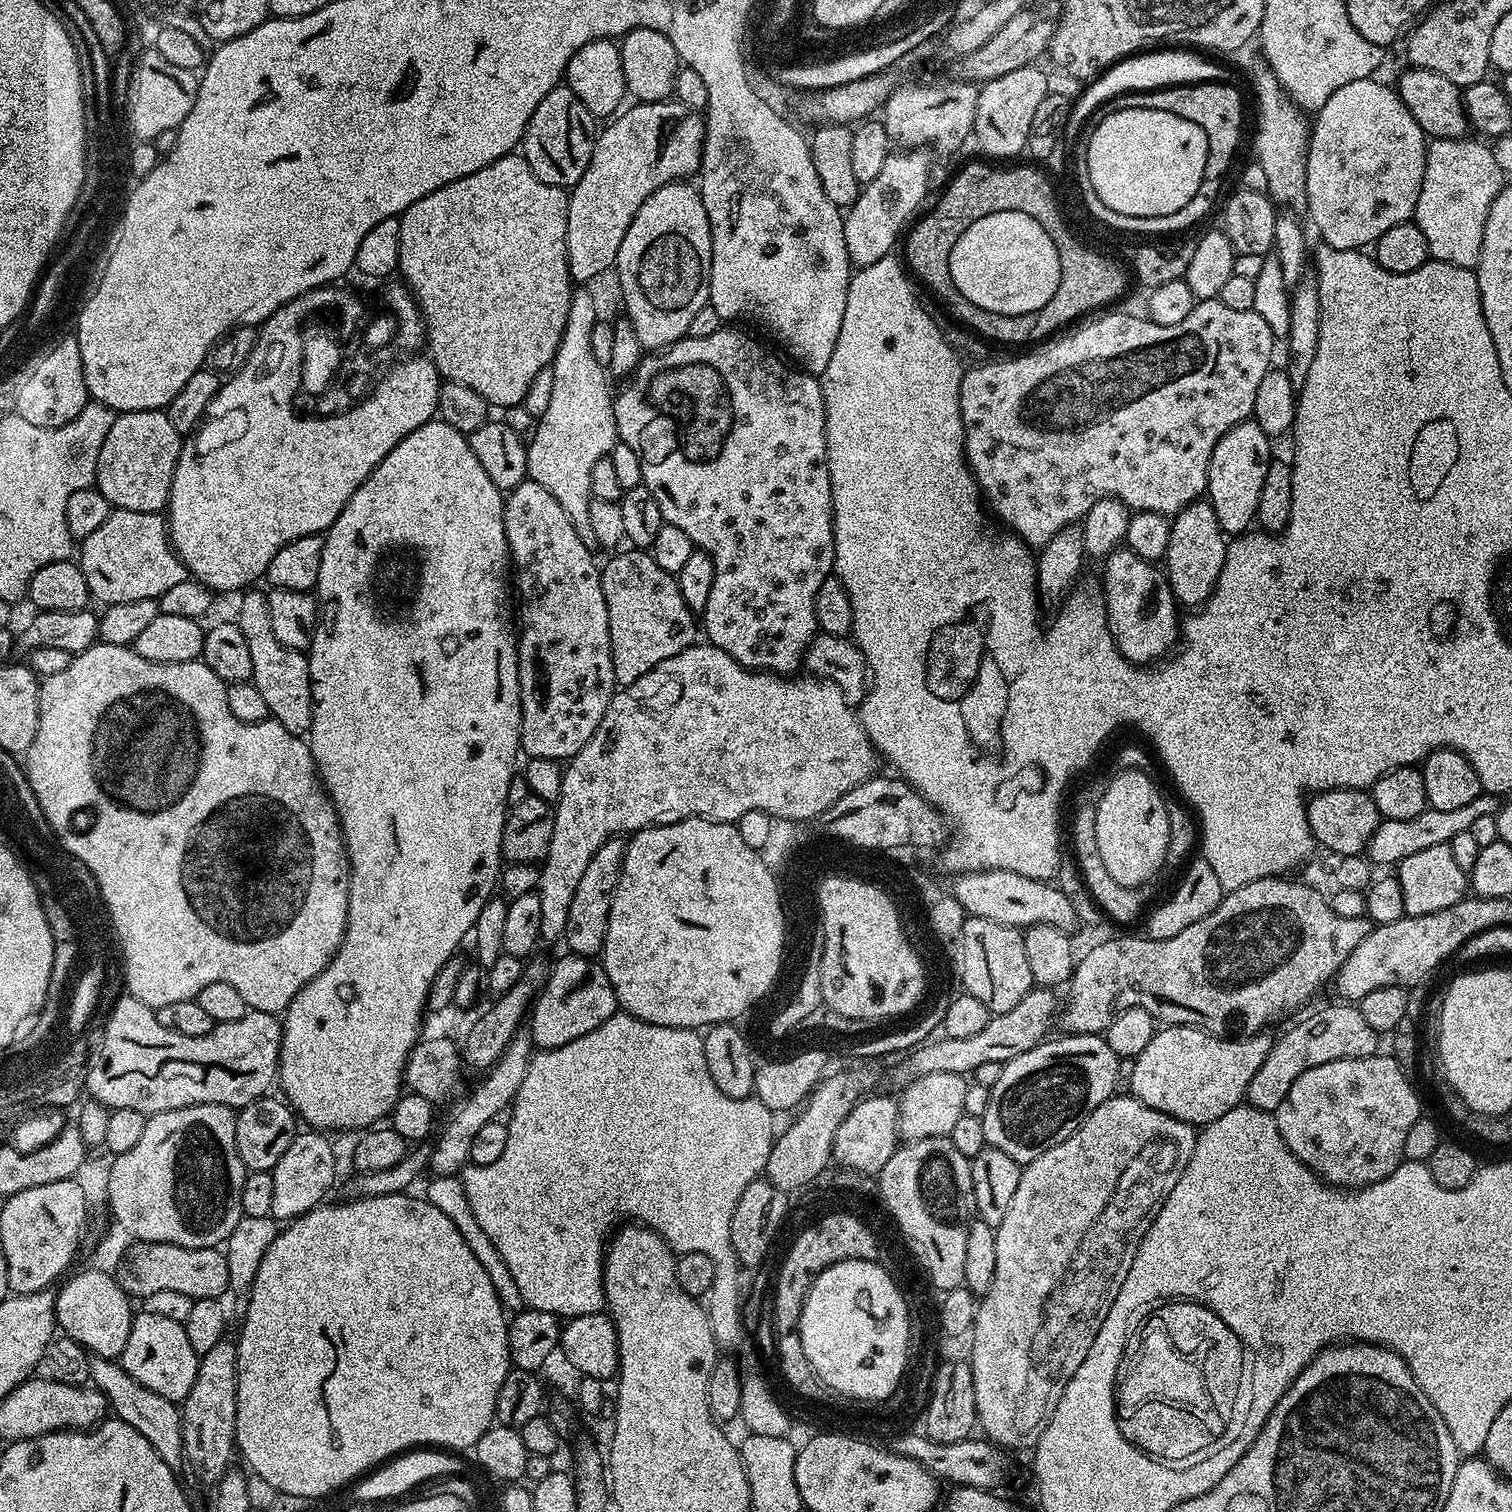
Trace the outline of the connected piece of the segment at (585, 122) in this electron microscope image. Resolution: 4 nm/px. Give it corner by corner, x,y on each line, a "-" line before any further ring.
557,86
542,98
542,102
538,102
534,114
530,114
522,141
522,155
542,182
568,190
582,178
597,135
597,121
590,110
582,106
578,94
567,86

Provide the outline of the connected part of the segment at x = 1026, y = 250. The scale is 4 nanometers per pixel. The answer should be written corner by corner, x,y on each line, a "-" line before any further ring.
1014,210
991,212
973,221
954,242
948,269
954,286
974,306
1017,318
1040,312
1054,298
1060,281
1060,259
1050,234
1030,214

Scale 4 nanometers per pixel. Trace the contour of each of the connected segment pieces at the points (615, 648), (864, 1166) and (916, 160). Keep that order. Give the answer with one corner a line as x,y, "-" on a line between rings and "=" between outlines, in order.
617,551
617,556
608,565
603,565
600,573
610,622
614,674
620,686
638,682
638,678
654,670
658,662
674,658
674,654
691,648
698,636
697,617
692,608
686,606
686,598
682,598
675,575
662,570
662,566
654,562
651,551
628,551
632,552
=
870,1096
861,1099
852,1107
842,1126
838,1126
838,1134
834,1134
832,1147
832,1160
841,1169
849,1168
868,1178
875,1177
882,1170
882,1166
890,1162
890,1158
896,1153
900,1136
899,1103
893,1097
891,1100
888,1096
=
924,150
893,151
882,165
878,178
863,185
860,197
847,209
843,217
845,244
851,263
857,269
870,266
870,262
878,262
878,258
889,255
896,239
898,244
902,233
917,215
916,207
923,202
928,192
928,175
932,172
927,155
929,153

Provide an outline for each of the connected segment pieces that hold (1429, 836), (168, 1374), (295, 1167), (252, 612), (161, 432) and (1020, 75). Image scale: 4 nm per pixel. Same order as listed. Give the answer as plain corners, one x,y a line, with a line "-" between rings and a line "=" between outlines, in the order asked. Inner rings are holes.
1481,794
1467,806
1458,806
1455,810
1434,810
1427,807
1422,814
1405,820
1381,819
1374,830
1366,849
1366,855
1373,865
1392,864
1399,866
1410,854
1418,854
1418,850
1427,850
1429,846
1451,844
1456,835
1470,832
1477,818
1496,816
1500,811
1501,801
1492,794
=
140,1310
133,1315
130,1338
126,1338
118,1363
130,1378
142,1382
146,1390
154,1390
154,1394
162,1394
167,1400
182,1402
190,1394
190,1386
194,1386
200,1357
194,1346
190,1346
183,1324
174,1322
174,1318
162,1318
162,1314
=
304,1130
295,1136
286,1146
286,1154
278,1158
272,1168
274,1178
274,1206
272,1216
280,1222
291,1222
305,1216
310,1209
317,1207
325,1199
324,1196
337,1183
336,1152
320,1130
=
256,590
245,591
239,597
239,599
241,598
240,609
234,616
234,622
240,627
242,634
246,634
250,659
254,662
250,683
258,686
259,692
262,693
262,699
266,701
268,707
269,717
280,723
286,730
290,730
290,734
303,737
312,730
312,679
308,669
308,657
305,653
290,650
286,646
282,646
282,642
278,642
277,636
274,635
274,629
270,626
270,606
267,595
263,591
261,593
252,591
=
142,410
141,412
122,412
119,413
114,422
114,426
110,426
110,434
106,434
106,442
102,442
102,450
98,450
98,462
96,463
96,483
94,487
108,499
109,505
113,509
121,508
122,510
138,510
139,512
159,512
163,513
168,506
168,495
170,494
170,486
174,478
174,470
176,463
180,457
180,445
182,443
182,433
174,430
174,426
170,426
170,418
167,411
164,410
=
1029,66
1010,70
1010,74
1002,74
993,80
985,80
978,88
978,102
974,114
974,140
980,143
980,148
985,152
985,157
996,162
1008,162
1011,156
1023,153
1028,147
1030,138
1030,126
1034,122
1034,113
1038,111
1038,105
1042,98
1048,96
1047,78
1049,73
1040,69
1040,66

